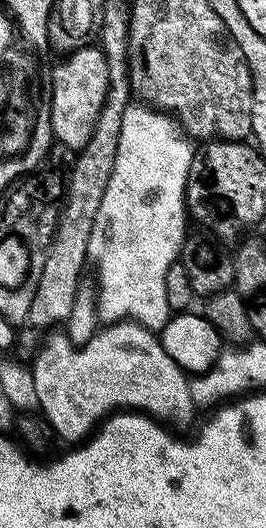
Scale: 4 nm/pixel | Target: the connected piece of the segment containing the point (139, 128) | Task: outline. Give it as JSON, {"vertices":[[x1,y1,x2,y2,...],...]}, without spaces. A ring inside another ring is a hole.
{"vertices":[[142,102,131,103,124,110,116,166,112,166,112,178,108,178,104,202,100,202,90,239,89,259,98,267,96,297,99,321,117,322,129,318,148,329,161,330,171,320,168,298,164,298,164,274,168,274,168,266,179,259,188,236,186,179,194,150,195,145,173,116]]}

